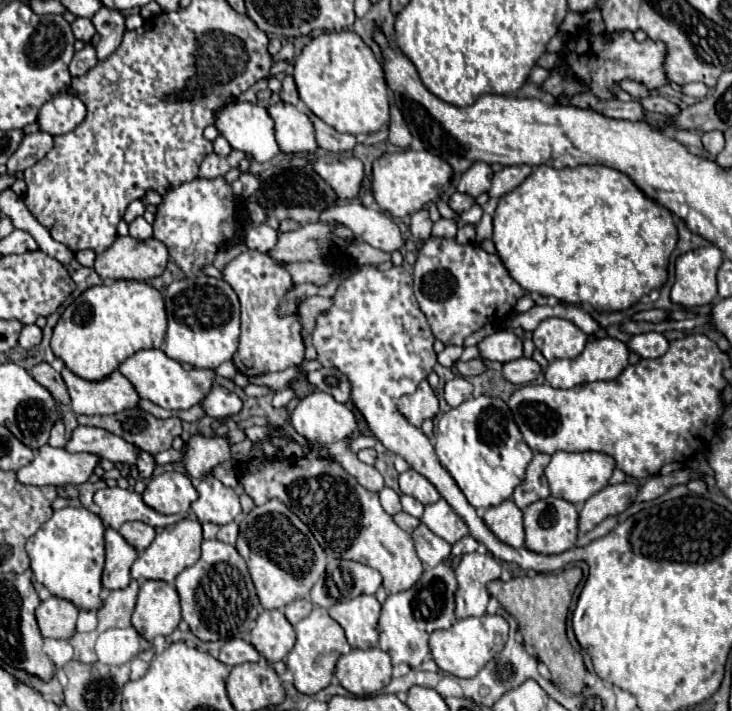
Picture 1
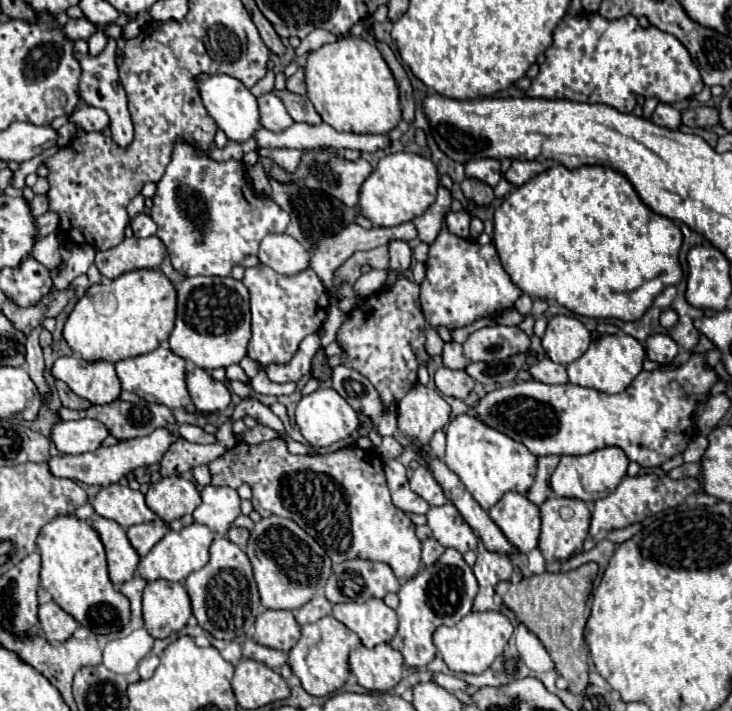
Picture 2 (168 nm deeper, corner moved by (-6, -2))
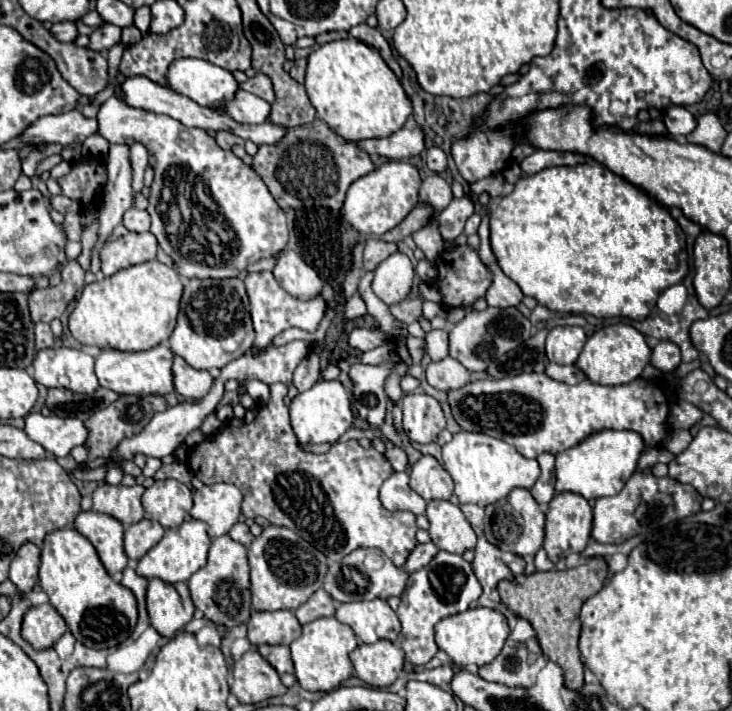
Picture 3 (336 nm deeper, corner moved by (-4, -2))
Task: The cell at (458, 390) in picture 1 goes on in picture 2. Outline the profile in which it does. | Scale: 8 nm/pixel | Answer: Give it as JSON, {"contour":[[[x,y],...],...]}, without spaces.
{"contour":[[[440,367],[434,375],[434,381],[442,395],[450,395],[456,399],[466,399],[474,389],[474,379],[466,371],[454,371],[448,367]]]}

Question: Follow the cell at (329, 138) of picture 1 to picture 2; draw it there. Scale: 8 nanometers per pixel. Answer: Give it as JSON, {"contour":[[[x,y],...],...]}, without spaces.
{"contour":[[[274,89],[272,93],[276,93],[286,103],[286,109],[288,109],[288,113],[290,113],[290,117],[294,121],[298,121],[298,123],[322,123],[320,115],[316,113],[316,109],[314,109],[314,105],[310,103],[308,97],[294,95],[294,93],[286,91],[286,89],[284,91]]]}

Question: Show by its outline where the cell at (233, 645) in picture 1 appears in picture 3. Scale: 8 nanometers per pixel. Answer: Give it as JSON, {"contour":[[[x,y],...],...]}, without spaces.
{"contour":[[[260,645],[258,653],[282,675],[282,673],[294,673],[290,647],[286,645]]]}

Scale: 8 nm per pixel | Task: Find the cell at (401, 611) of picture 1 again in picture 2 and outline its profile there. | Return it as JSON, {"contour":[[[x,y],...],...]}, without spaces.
{"contour":[[[446,549],[446,553],[438,559],[438,563],[424,567],[414,579],[402,583],[398,591],[400,605],[396,609],[400,619],[396,639],[400,641],[398,651],[404,657],[404,665],[426,667],[436,657],[432,633],[440,625],[454,625],[464,615],[468,615],[472,611],[476,591],[478,591],[476,577],[468,567],[468,563],[462,559],[462,553],[456,549]]]}

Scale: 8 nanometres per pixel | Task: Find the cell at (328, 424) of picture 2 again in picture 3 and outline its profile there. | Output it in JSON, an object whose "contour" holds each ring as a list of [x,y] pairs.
{"contour":[[[318,381],[290,403],[290,425],[300,443],[334,443],[353,425],[350,397],[340,381]]]}

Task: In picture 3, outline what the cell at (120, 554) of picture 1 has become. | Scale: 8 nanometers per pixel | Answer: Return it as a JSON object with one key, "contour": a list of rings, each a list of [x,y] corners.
{"contour":[[[80,511],[74,519],[74,529],[82,533],[86,539],[90,539],[110,575],[126,567],[128,557],[124,553],[122,541],[124,527],[114,517],[94,511]]]}

